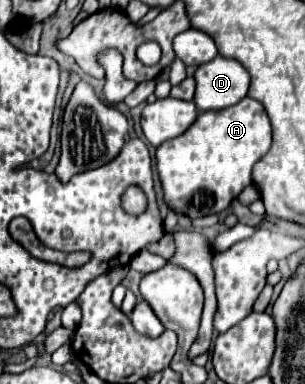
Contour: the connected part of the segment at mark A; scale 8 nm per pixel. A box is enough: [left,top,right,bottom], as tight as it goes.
[156,96,272,220]

